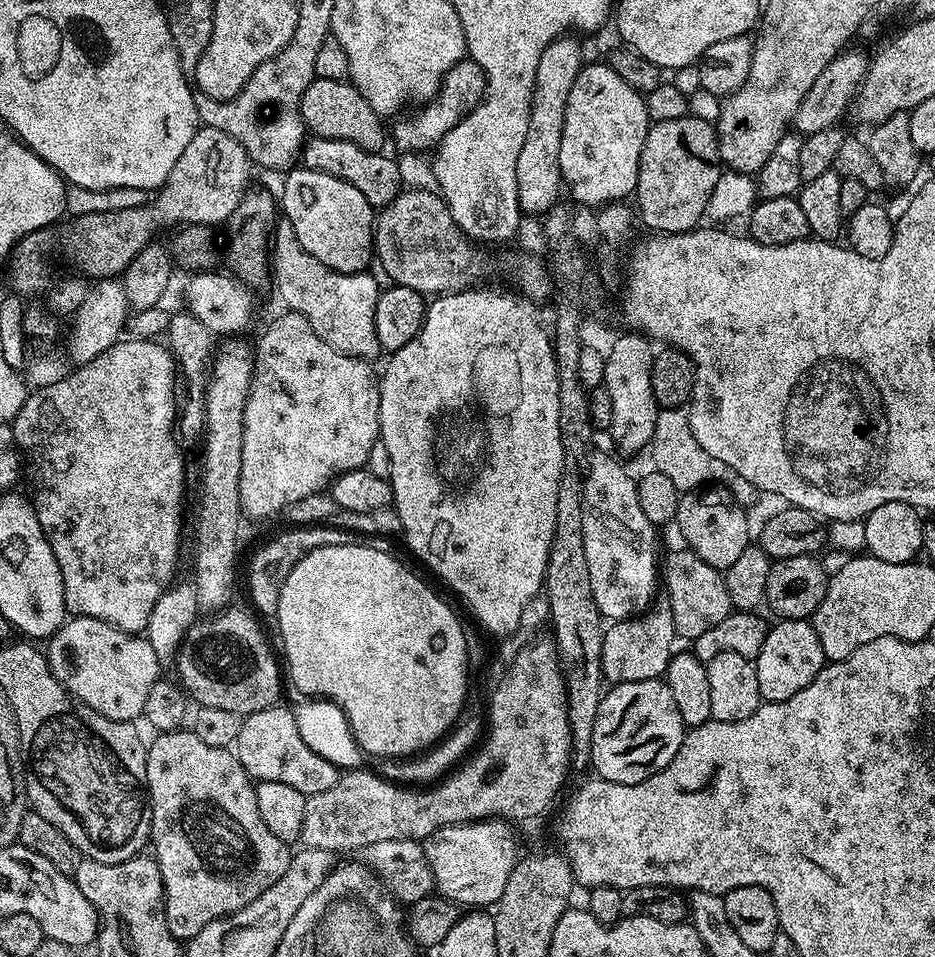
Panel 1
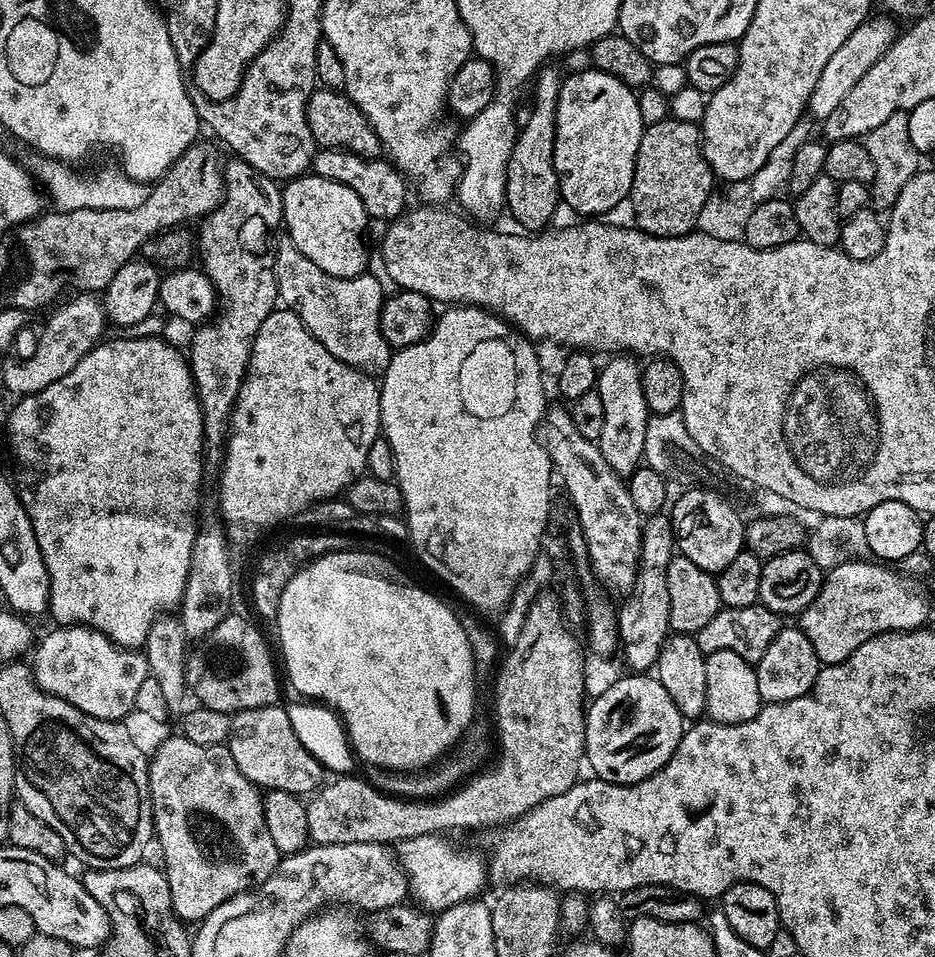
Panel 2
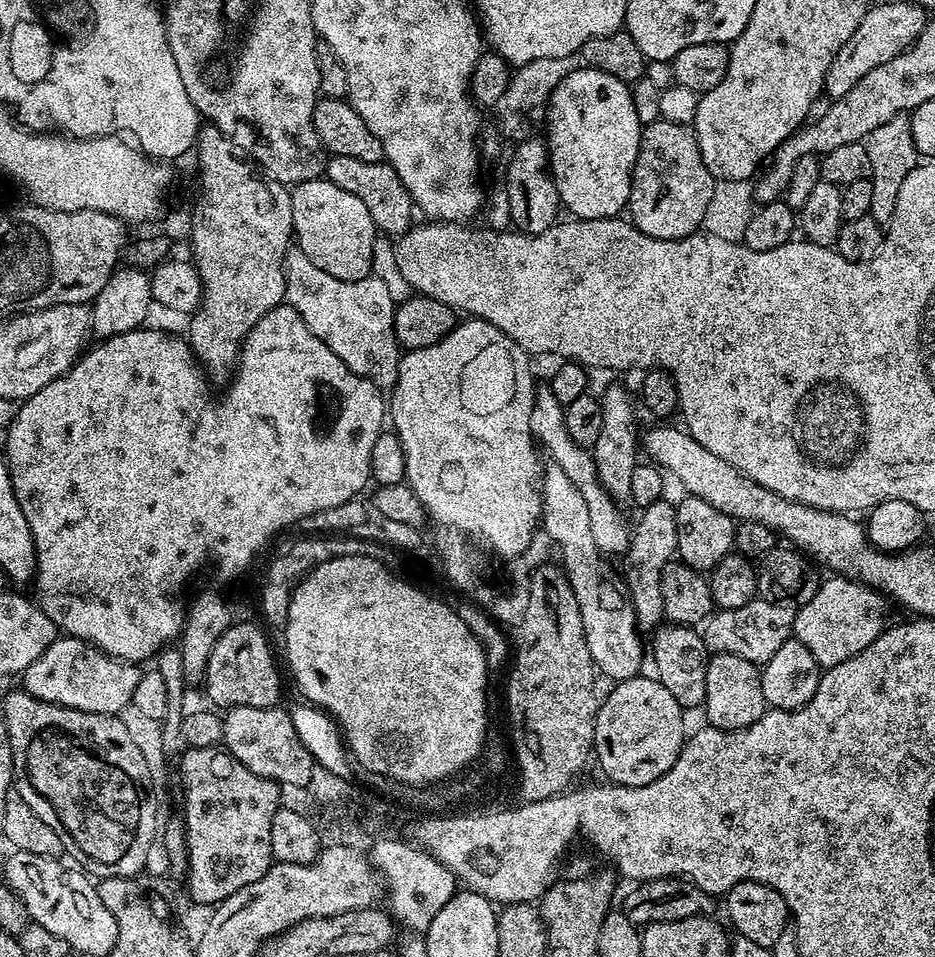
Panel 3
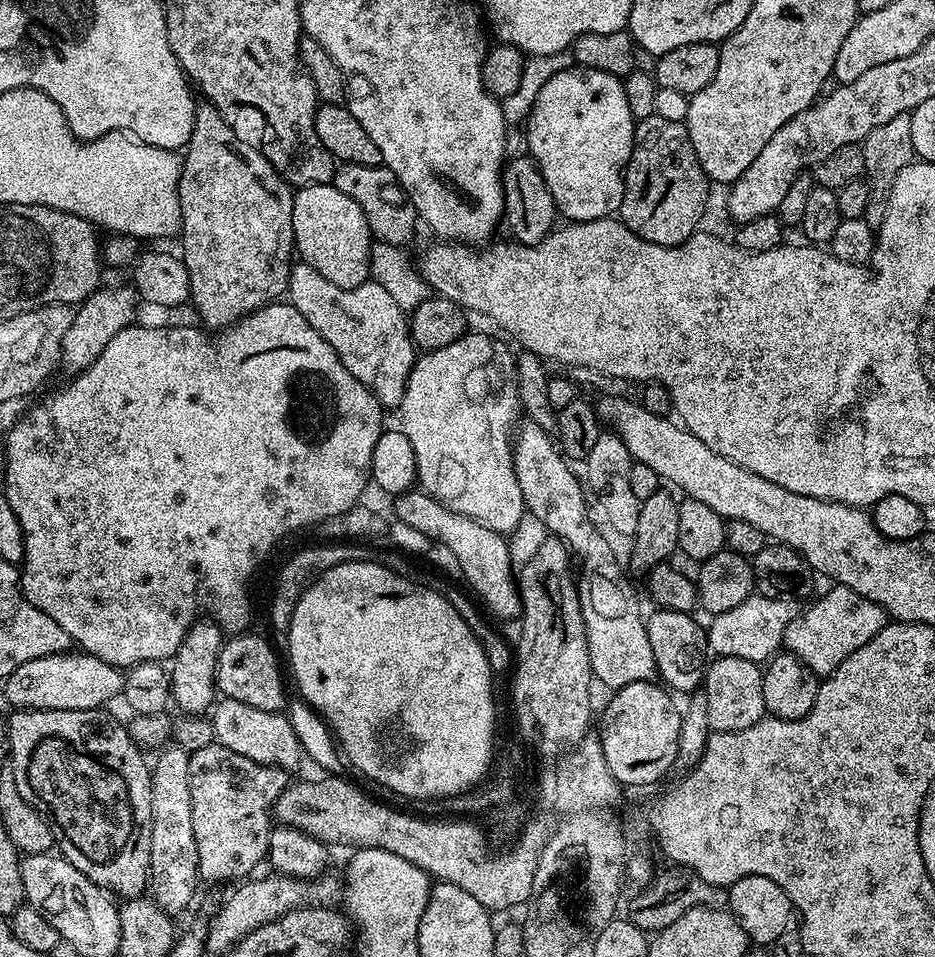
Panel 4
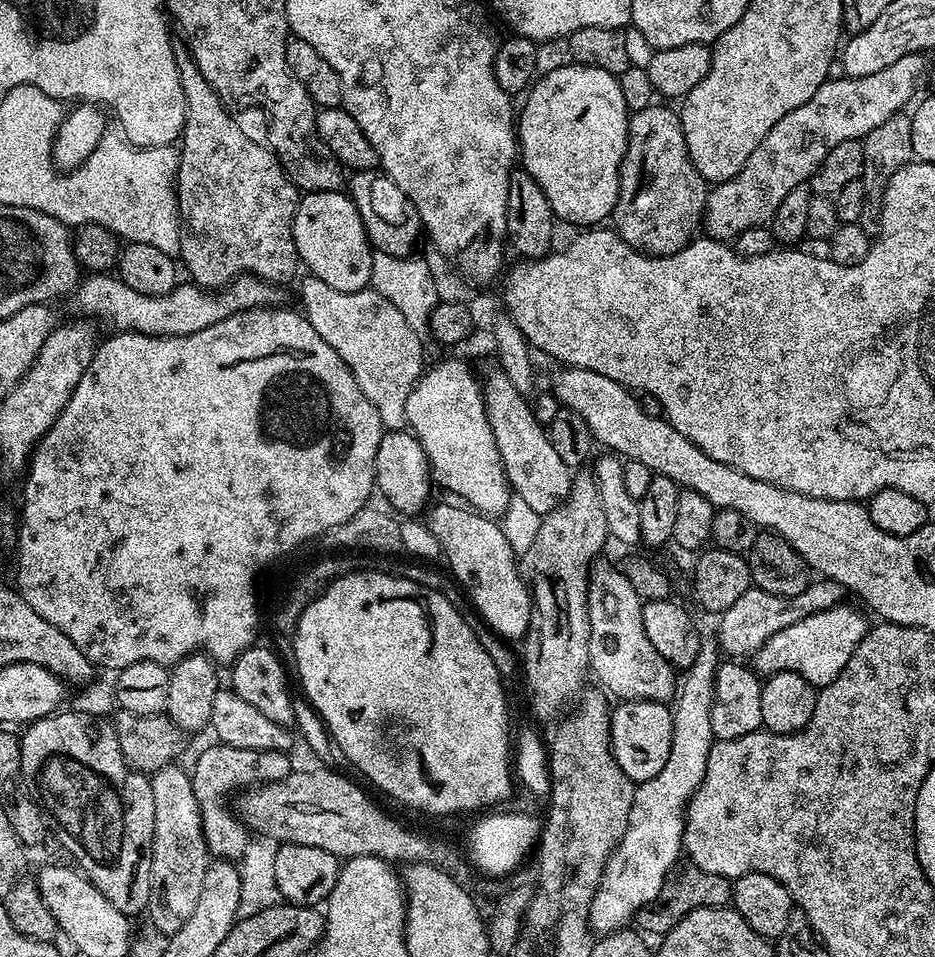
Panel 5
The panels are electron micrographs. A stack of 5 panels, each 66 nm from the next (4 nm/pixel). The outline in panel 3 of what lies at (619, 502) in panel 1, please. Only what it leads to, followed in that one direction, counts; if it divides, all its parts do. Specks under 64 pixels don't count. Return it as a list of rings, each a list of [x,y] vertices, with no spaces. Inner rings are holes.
[[[548,386],[537,387],[534,410],[530,410],[530,430],[533,441],[543,451],[544,448],[548,451],[547,459],[560,466],[563,473],[578,488],[578,493],[582,494],[582,499],[586,502],[587,513],[590,514],[591,531],[597,542],[598,550],[612,558],[627,553],[630,543],[629,521],[628,524],[624,521],[624,516],[620,513],[623,512],[621,505],[609,498],[608,491],[602,486],[591,451],[587,448],[579,448],[574,438],[570,438],[570,434],[566,431],[564,405],[558,402]]]

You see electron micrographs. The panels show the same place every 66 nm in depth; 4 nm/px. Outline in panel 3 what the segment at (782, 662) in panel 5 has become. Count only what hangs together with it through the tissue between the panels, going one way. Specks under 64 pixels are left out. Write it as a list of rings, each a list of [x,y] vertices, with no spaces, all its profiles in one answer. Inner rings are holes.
[[[832,574],[821,579],[820,589],[814,598],[810,598],[810,602],[796,608],[791,635],[802,642],[810,654],[814,654],[821,669],[833,668],[846,662],[846,658],[854,658],[854,654],[866,650],[874,638],[885,632],[890,626],[888,607],[890,601],[883,592],[857,580],[847,580],[844,576]]]

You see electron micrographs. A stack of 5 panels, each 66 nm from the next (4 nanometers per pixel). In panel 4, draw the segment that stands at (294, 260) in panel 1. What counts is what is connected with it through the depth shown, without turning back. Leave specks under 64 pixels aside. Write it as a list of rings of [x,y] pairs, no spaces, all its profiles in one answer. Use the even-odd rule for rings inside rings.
[[[296,262],[292,266],[286,296],[298,314],[330,342],[338,358],[342,358],[342,366],[374,394],[381,409],[399,409],[410,370],[418,359],[418,349],[408,333],[408,316],[385,287],[373,282],[357,288],[334,286],[334,282],[326,282],[314,266]]]

